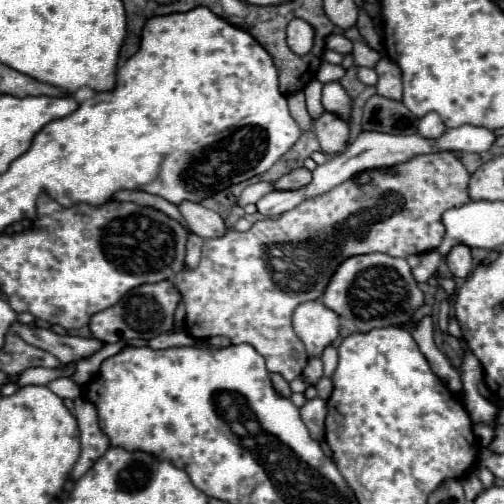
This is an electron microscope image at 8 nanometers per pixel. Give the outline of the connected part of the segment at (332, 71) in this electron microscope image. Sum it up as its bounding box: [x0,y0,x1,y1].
[317,61,345,83]

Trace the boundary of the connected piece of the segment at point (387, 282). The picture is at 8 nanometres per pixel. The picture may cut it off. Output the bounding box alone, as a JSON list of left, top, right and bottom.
[321,253,425,333]

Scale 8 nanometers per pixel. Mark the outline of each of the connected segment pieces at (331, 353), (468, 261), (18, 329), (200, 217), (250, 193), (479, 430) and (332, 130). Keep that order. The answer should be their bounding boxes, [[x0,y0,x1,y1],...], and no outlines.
[[321,345,337,377],[447,247,473,279],[13,323,103,365],[179,203,227,239],[239,183,275,207],[473,423,495,447],[313,111,349,155]]

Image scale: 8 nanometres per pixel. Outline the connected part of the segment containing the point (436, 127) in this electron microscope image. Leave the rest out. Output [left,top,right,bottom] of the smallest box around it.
[419,113,445,139]

